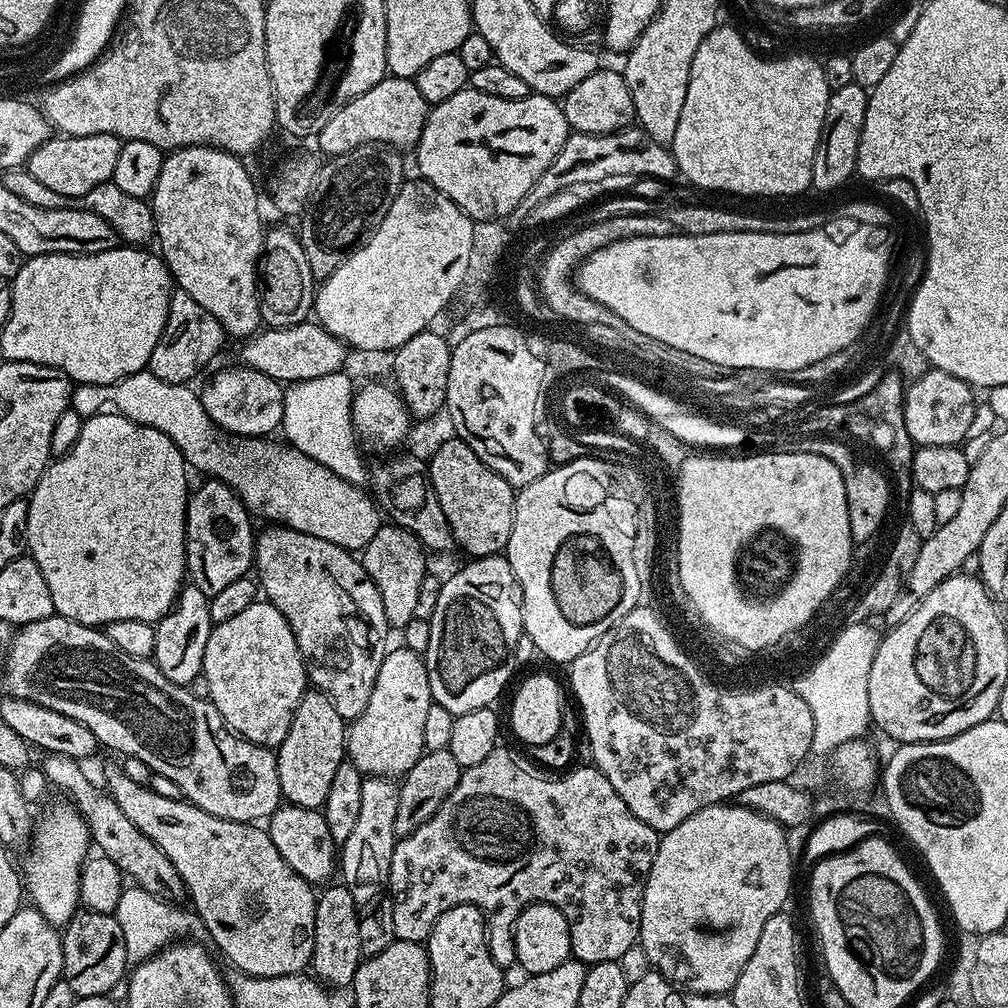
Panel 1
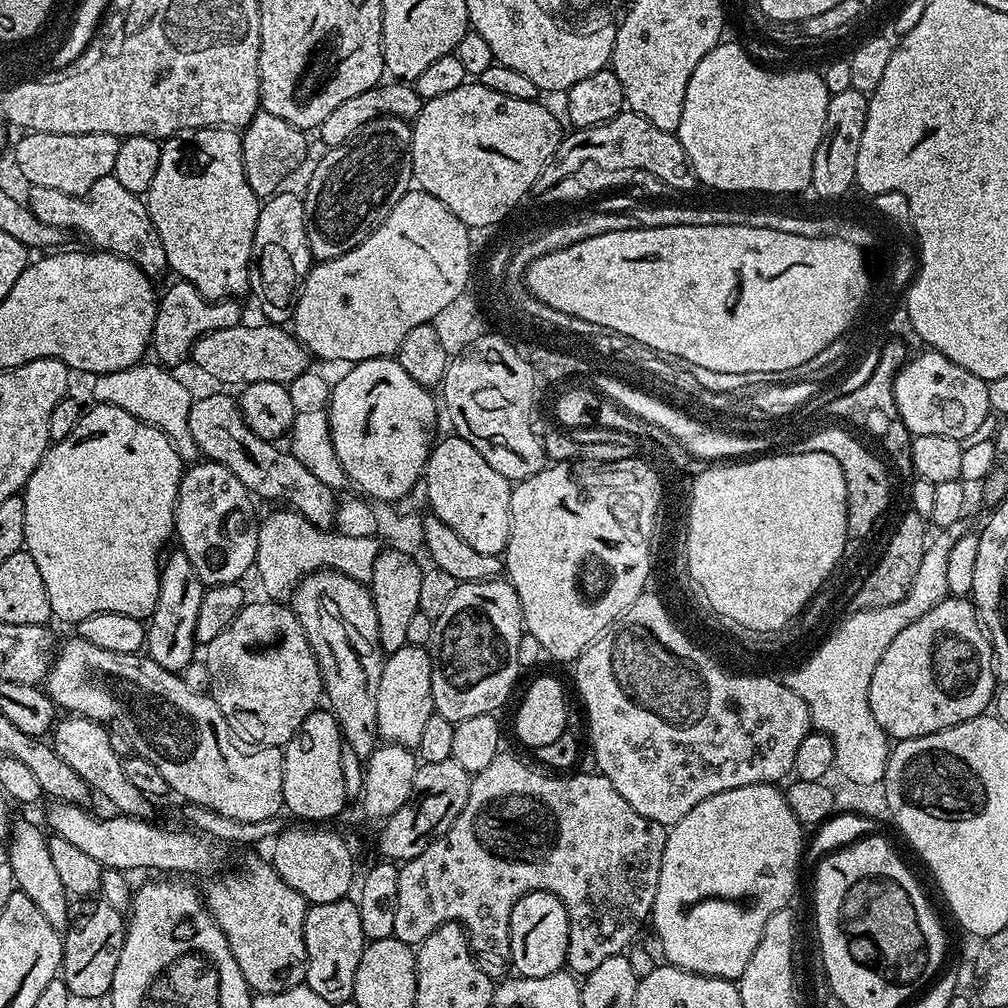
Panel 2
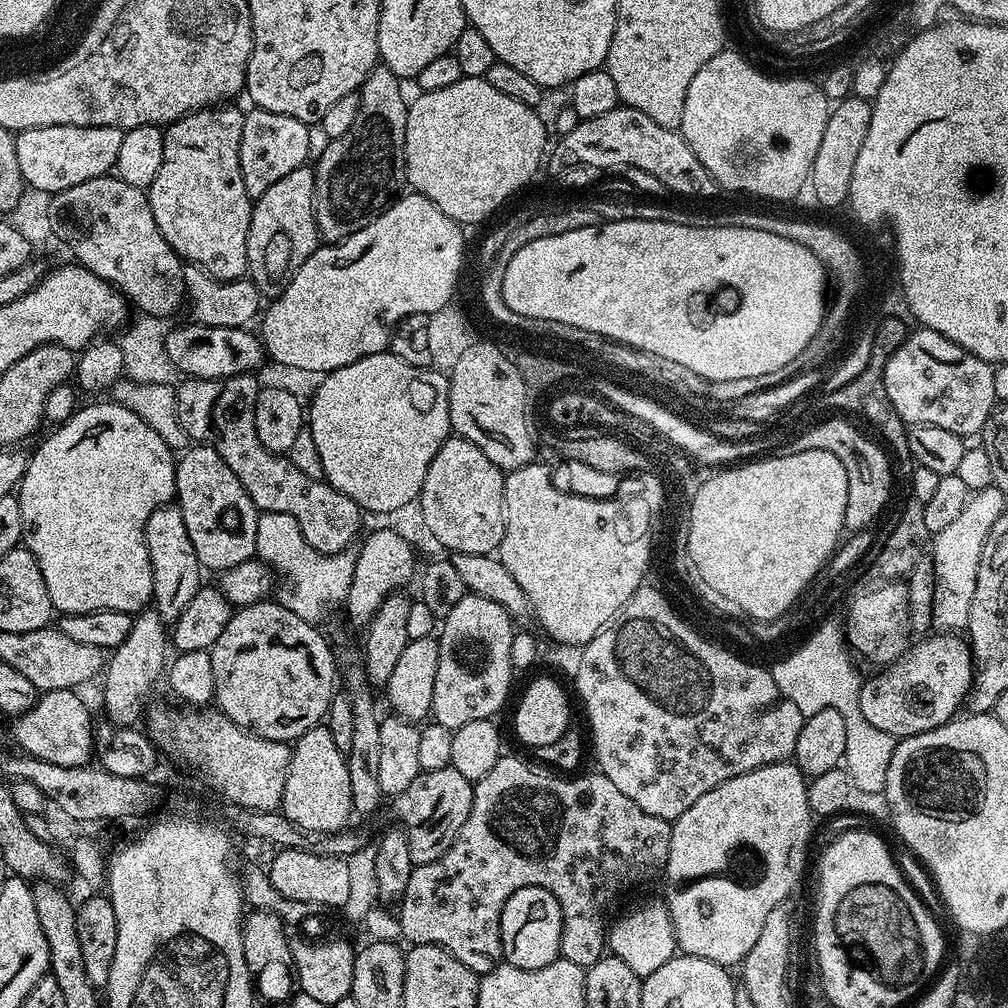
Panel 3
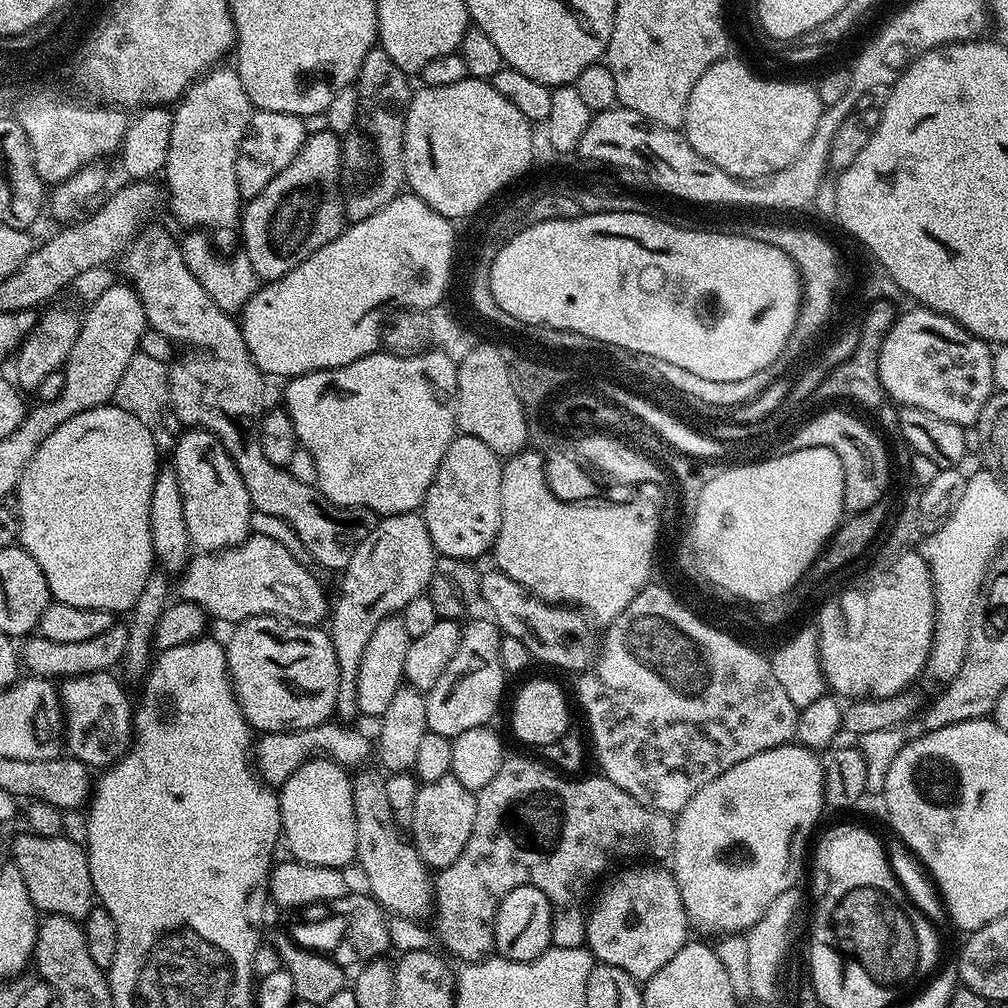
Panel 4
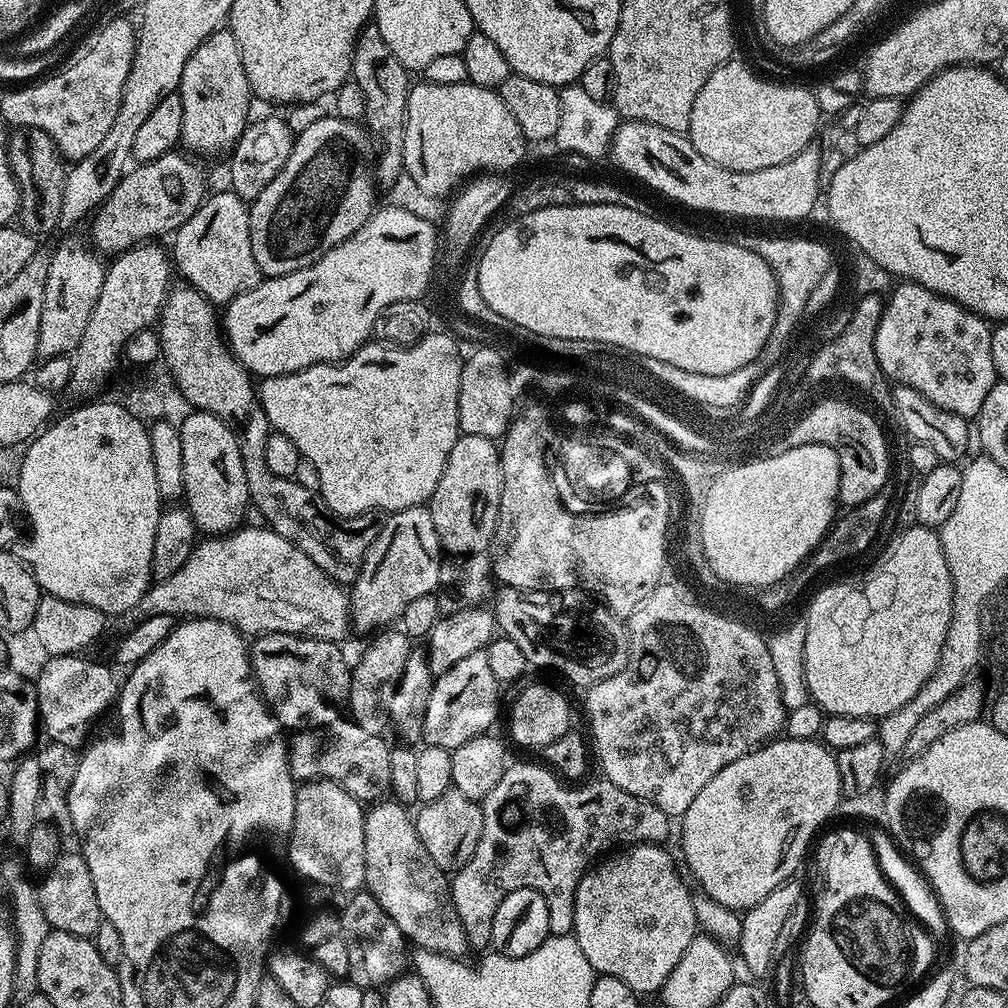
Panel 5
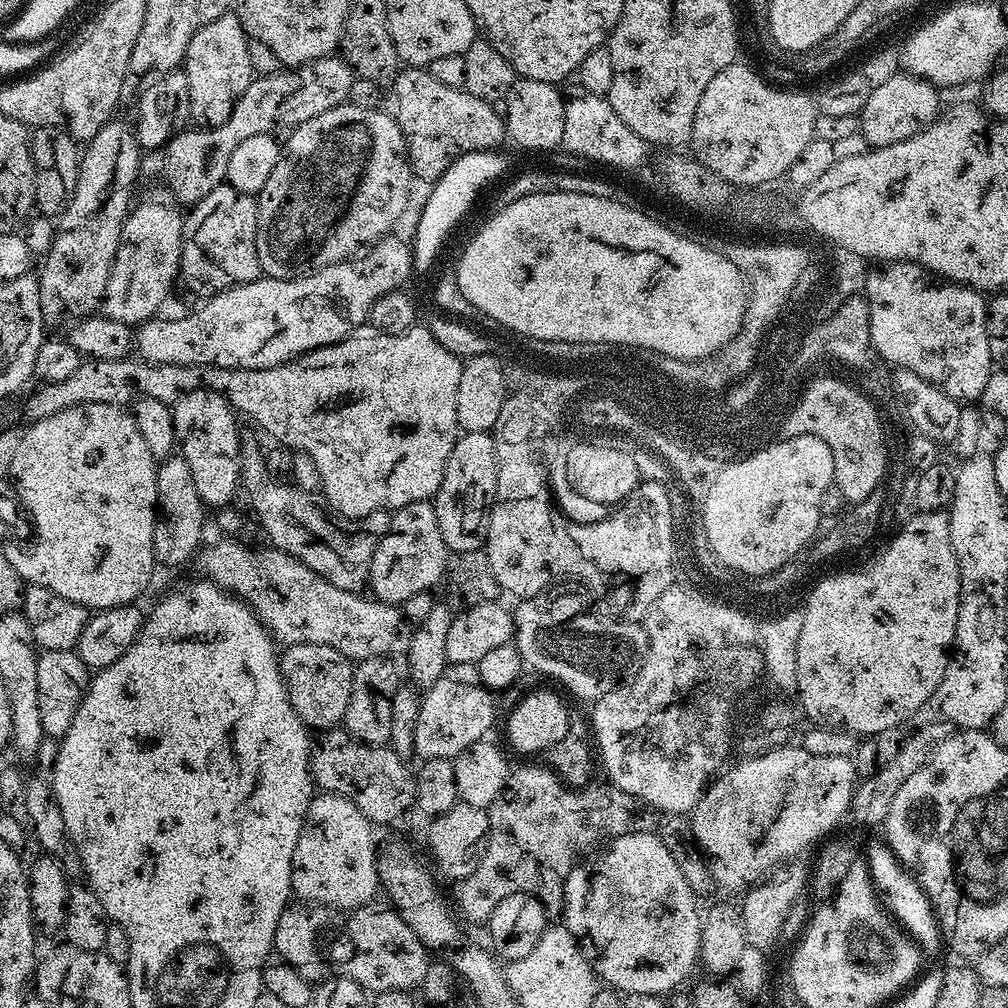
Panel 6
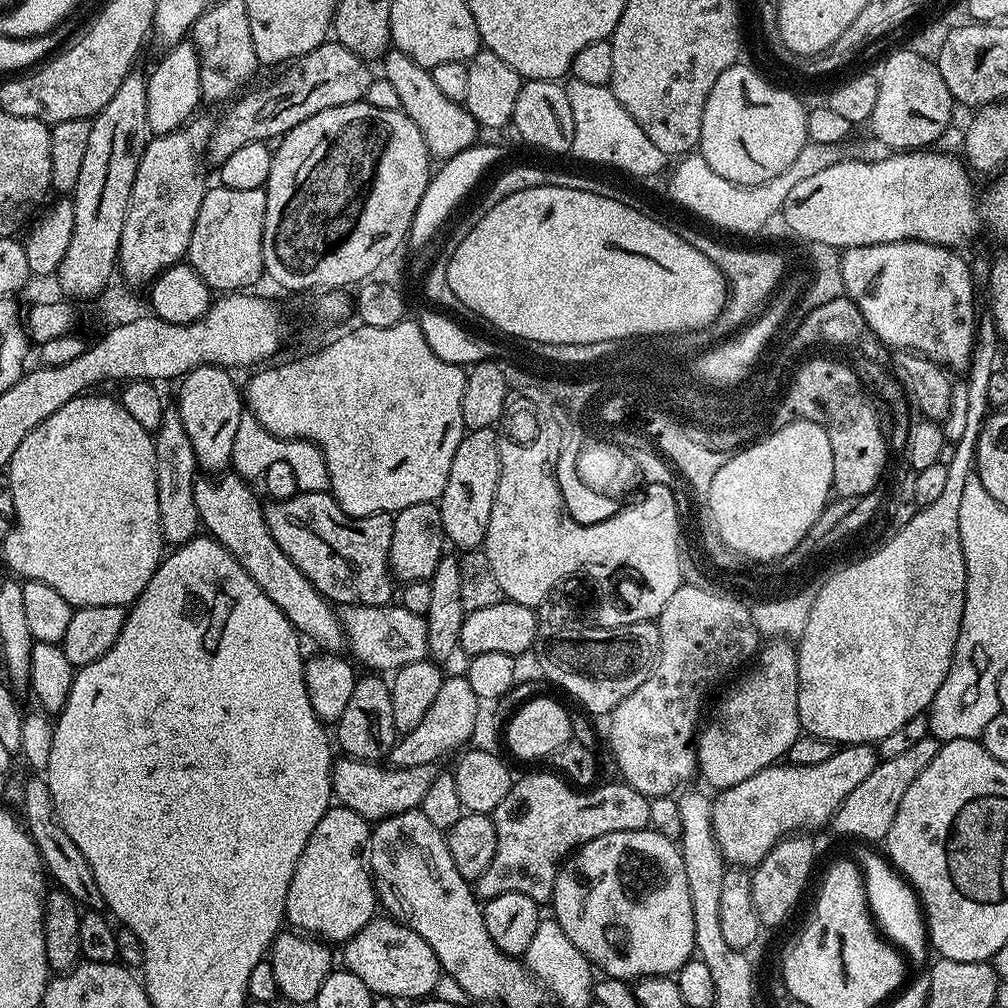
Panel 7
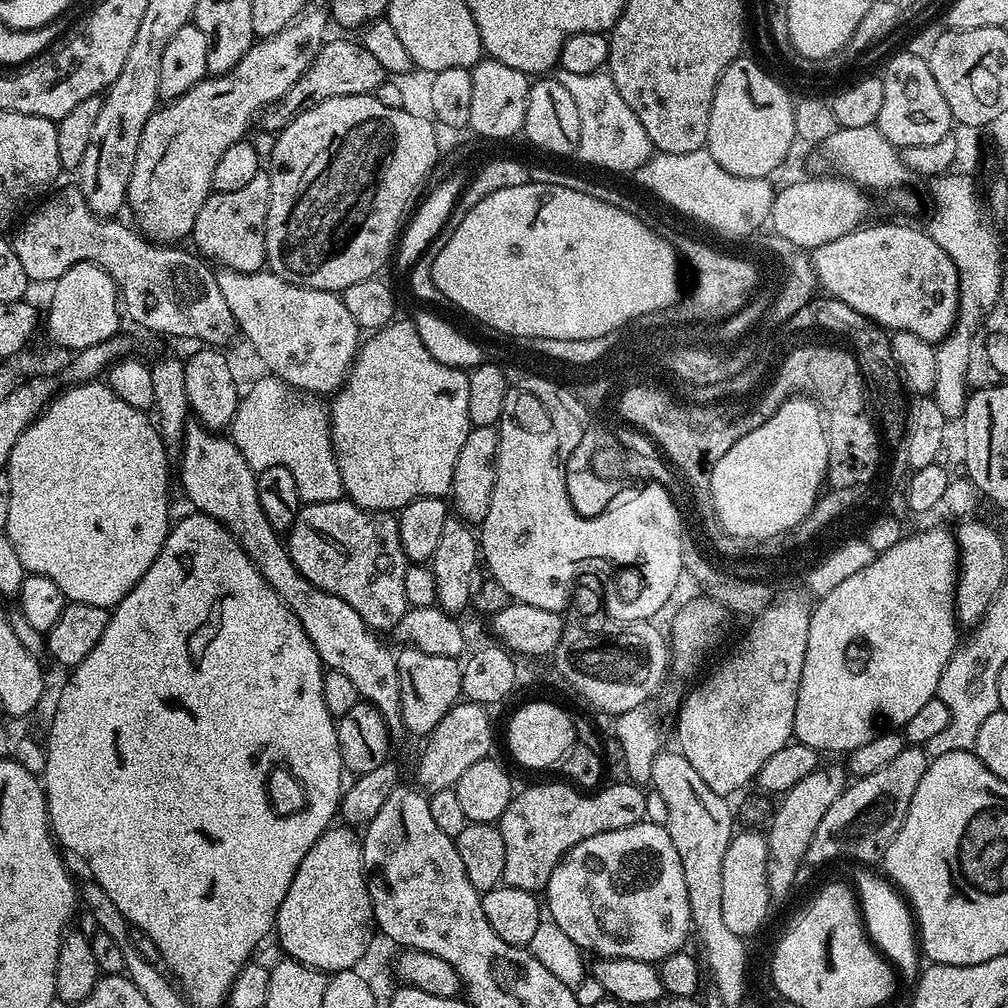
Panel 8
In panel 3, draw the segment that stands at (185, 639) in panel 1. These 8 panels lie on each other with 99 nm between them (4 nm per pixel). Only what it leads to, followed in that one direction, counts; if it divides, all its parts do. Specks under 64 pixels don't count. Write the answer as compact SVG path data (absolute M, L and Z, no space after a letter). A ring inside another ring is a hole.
M167 504L150 514L144 527L144 540L150 558L153 607L166 624L175 623L201 588L204 575L179 505Z

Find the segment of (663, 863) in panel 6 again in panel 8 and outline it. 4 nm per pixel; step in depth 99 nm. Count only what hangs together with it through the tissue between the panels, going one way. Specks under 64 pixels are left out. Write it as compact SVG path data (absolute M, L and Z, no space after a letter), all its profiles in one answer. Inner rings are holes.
M641 822L634 826L626 826L622 830L606 830L602 834L594 834L594 838L586 838L578 842L561 860L550 874L550 882L546 889L546 912L551 920L560 927L562 934L567 934L570 942L574 942L585 953L599 958L638 958L642 962L656 964L665 960L670 954L681 951L690 940L692 932L692 915L690 914L690 898L686 898L686 878L682 878L682 862L678 862L678 850L674 850L674 842L670 842L670 834L663 824Z

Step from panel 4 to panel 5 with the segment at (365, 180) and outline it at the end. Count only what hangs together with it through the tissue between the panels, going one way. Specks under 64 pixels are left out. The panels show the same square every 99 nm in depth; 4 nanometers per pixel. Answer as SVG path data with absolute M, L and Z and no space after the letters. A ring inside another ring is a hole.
M365 26L356 39L352 55L351 79L362 86L362 94L366 94L366 110L363 123L373 137L384 145L379 145L378 155L374 160L374 180L377 185L388 188L404 172L404 127L406 126L406 110L408 109L408 90L410 73L408 69L394 58L394 50L386 46L386 38L374 26Z

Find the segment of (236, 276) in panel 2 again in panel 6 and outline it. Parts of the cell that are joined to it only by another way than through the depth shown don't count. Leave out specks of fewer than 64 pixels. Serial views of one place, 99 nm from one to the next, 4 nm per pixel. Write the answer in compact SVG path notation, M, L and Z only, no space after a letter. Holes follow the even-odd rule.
M235 11L223 12L214 22L206 22L190 46L186 46L182 70L186 74L186 86L190 86L190 110L192 120L200 126L215 126L226 122L246 86L254 78L252 55L248 49L248 35L242 30L242 22Z

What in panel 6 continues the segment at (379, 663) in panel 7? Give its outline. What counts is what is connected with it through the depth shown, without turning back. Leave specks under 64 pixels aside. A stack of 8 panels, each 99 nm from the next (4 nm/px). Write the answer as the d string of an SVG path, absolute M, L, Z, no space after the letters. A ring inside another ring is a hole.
M220 538L217 544L205 547L199 553L201 577L213 580L216 585L240 597L245 604L251 606L257 618L264 627L272 633L277 641L290 644L325 644L348 660L359 662L387 656L389 658L403 657L408 651L408 643L412 637L413 625L404 619L403 611L397 605L384 604L375 598L359 592L347 592L314 574L310 566L298 562L290 554L280 552L271 546L264 546L261 552L255 552L244 544L239 544L236 538Z

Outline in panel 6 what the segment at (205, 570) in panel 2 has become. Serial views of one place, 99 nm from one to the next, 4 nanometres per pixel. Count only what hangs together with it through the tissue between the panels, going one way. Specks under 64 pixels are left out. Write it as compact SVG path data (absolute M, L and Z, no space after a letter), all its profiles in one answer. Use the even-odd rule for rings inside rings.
M209 388L190 390L186 398L172 405L174 430L179 455L183 456L198 488L198 496L209 509L224 510L233 503L242 484L240 441L242 431L236 425L238 413L221 392Z

